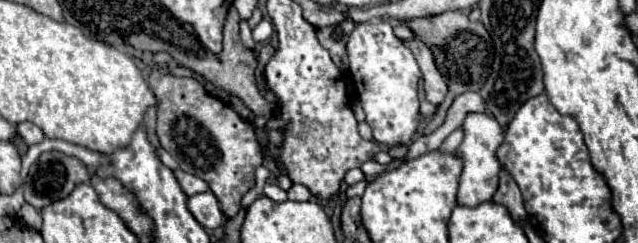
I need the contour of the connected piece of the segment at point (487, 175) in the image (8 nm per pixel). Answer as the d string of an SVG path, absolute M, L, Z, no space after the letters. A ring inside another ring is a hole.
M468 112L468 116L464 118L464 124L462 124L462 130L464 130L464 140L454 152L454 156L458 156L464 164L462 174L460 174L460 186L458 186L456 200L460 206L472 208L472 206L490 202L496 188L498 188L500 164L494 154L496 154L496 148L502 144L504 132L502 132L502 126L496 122L496 118L486 112Z

